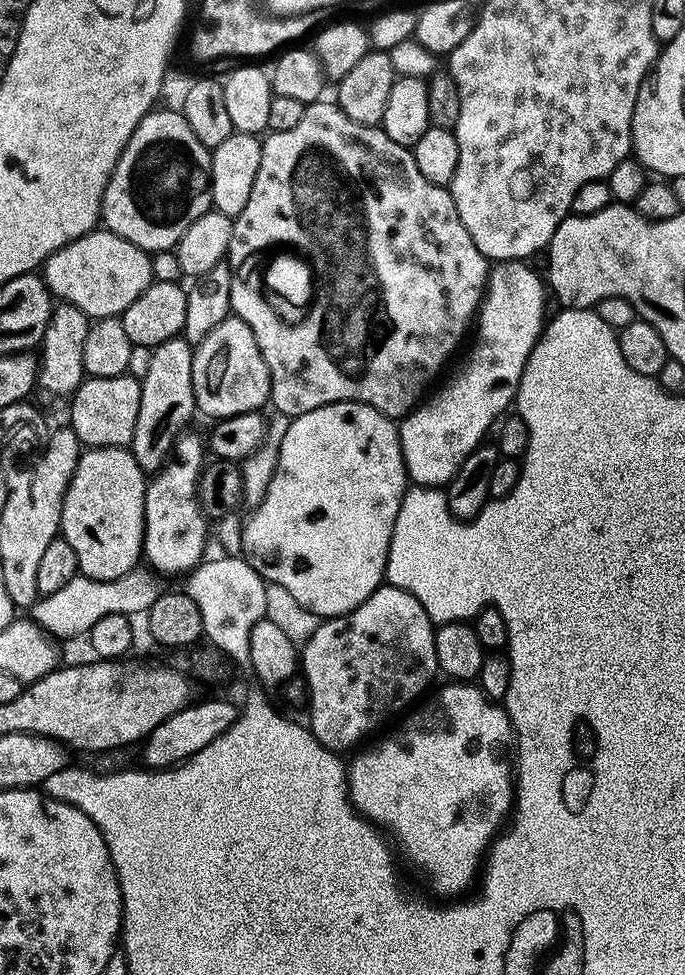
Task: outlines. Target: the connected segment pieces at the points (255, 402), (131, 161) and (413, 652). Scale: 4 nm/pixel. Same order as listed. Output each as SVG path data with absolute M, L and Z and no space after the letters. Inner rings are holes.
M234 314L218 322L203 342L195 345L192 365L196 410L201 417L213 416L212 420L217 422L234 415L260 412L263 404L269 403L272 383L266 358L262 358L262 350L258 350L254 330Z
M183 111L147 112L130 134L108 179L102 205L103 227L149 254L175 249L190 222L212 208L211 171L209 149L194 138Z
M391 586L377 588L353 612L348 612L345 616L334 616L317 624L320 625L313 630L312 637L305 642L304 648L302 644L302 651L298 656L298 668L306 685L307 723L314 738L322 746L326 746L326 750L344 754L347 748L355 749L363 745L363 740L371 732L378 731L399 712L407 713L421 699L419 696L431 686L432 679L438 676L434 650L436 628L422 602L418 602L414 594Z

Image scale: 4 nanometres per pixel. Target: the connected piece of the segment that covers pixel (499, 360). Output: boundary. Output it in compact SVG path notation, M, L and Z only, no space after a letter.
M510 260L497 263L489 271L484 298L480 301L478 319L474 324L476 349L469 354L464 369L445 388L438 389L432 397L429 395L399 421L404 469L413 485L425 488L447 486L464 459L482 444L483 436L491 430L492 423L494 428L513 407L522 370L546 323L546 284L541 273L539 276L528 266L519 260Z

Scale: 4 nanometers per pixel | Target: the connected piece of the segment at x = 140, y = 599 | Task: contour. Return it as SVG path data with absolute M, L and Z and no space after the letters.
M132 569L122 578L112 580L92 580L78 574L57 593L37 599L30 609L31 619L50 636L59 639L87 635L94 623L106 614L124 614L129 618L134 614L143 615L160 596L162 586L159 586L159 579L151 571L141 570Z

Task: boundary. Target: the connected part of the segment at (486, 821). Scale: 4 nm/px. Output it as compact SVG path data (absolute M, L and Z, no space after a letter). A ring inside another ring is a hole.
M448 682L445 685L445 688L429 704L421 703L419 705L419 708L421 707L420 712L413 711L407 717L409 720L393 736L388 736L385 740L378 741L373 748L365 747L363 750L360 750L365 750L365 752L357 751L355 753L357 756L353 758L352 764L350 760L346 771L348 774L348 799L351 800L353 809L363 819L375 824L377 828L390 834L390 836L392 832L393 837L391 836L391 839L397 845L400 843L404 847L405 858L432 883L434 891L441 892L444 895L441 897L444 898L456 898L461 894L467 893L477 883L478 873L482 868L482 861L485 859L488 849L492 847L492 841L496 839L498 833L505 827L506 821L513 811L514 764L510 759L510 745L513 743L514 733L507 711L499 703L489 700L488 695L475 683Z

